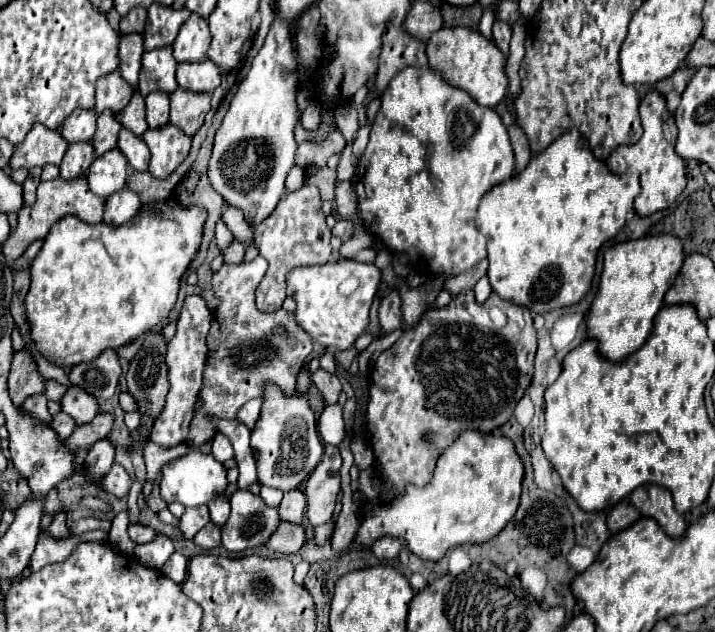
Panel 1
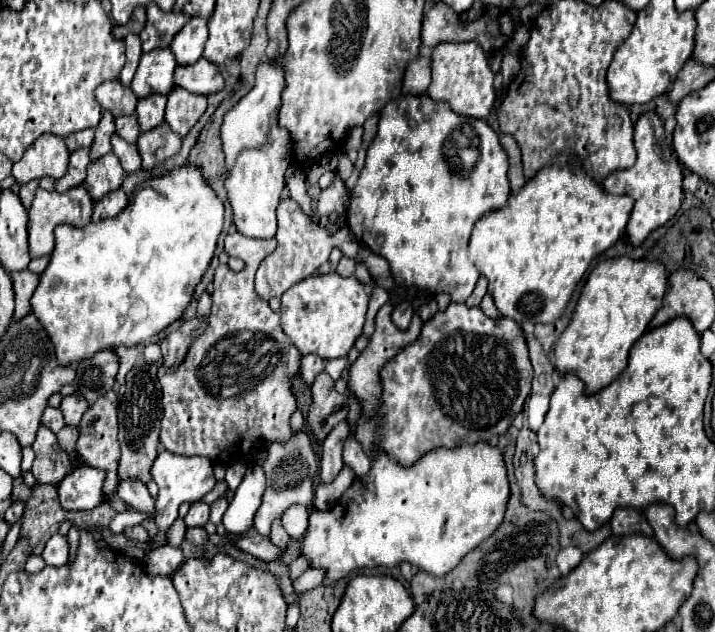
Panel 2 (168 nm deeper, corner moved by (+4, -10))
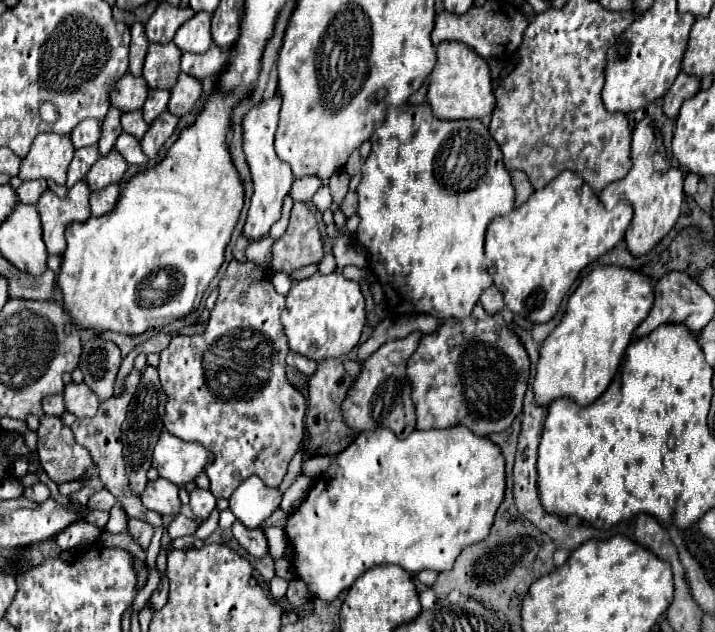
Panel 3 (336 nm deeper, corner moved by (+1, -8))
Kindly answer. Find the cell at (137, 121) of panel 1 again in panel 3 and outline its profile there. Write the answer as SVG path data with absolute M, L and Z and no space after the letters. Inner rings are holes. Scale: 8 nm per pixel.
M136 110L136 112L124 112L122 114L122 128L126 134L132 134L134 138L142 138L144 132L148 130L148 124L144 122L142 118L142 110Z

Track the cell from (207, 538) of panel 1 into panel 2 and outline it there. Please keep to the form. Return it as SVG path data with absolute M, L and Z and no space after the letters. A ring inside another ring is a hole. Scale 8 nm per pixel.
M197 526L197 528L187 528L185 540L189 540L191 544L197 544L197 546L203 546L203 544L209 542L209 536L207 536L205 528L199 528L199 526Z

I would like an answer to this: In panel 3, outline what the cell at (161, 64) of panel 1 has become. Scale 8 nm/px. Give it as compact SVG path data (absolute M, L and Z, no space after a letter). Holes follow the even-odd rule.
M174 42L170 44L150 44L146 62L144 62L144 78L150 88L170 90L176 84L180 74L180 58L182 52Z

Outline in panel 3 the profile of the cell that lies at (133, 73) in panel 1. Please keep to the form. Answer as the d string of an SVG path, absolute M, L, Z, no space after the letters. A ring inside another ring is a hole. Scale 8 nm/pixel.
M134 22L130 26L132 30L132 44L130 44L130 74L134 76L142 76L142 66L144 66L144 58L148 52L148 38L144 34L144 24Z

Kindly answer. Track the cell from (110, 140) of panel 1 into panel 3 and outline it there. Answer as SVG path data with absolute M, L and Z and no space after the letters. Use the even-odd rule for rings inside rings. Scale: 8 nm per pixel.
M110 108L108 116L102 120L102 136L100 136L100 142L98 142L102 156L112 150L116 138L122 134L120 116L122 116L122 112L118 108Z

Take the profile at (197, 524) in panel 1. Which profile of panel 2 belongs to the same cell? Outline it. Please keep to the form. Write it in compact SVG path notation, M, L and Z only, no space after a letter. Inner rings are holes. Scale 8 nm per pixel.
M195 502L187 516L185 516L185 526L207 526L209 522L209 506L205 502Z

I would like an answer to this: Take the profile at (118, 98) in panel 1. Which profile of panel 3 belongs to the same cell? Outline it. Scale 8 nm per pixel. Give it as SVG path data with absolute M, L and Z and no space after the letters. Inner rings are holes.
M124 74L114 86L110 102L120 112L132 112L132 110L142 108L144 100L146 100L146 94L148 94L148 84L142 76L136 78L132 74Z

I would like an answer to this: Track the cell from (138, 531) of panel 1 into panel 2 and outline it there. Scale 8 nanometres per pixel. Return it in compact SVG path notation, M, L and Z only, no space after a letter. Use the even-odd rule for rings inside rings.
M133 526L133 528L127 528L125 532L123 532L127 538L131 538L131 540L135 540L135 542L147 542L149 540L149 534L145 532L145 528L143 526Z

